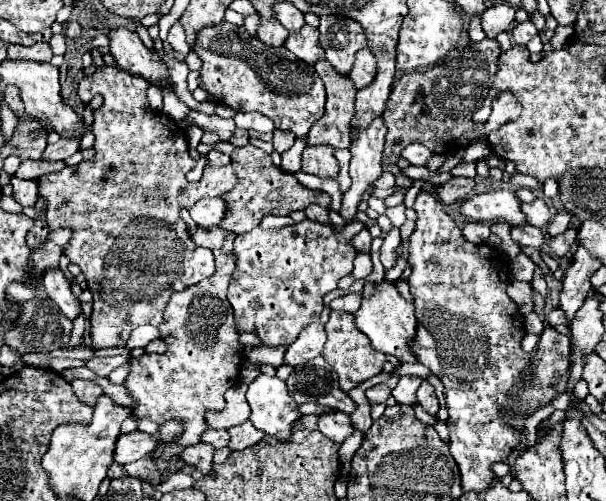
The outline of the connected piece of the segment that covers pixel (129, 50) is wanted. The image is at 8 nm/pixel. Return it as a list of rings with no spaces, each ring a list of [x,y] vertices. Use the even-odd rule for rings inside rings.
[[[110,26],[108,38],[110,38],[110,54],[116,58],[122,70],[138,74],[154,84],[160,84],[160,80],[170,82],[166,64],[160,60],[158,52],[148,50],[136,32],[124,26]]]

